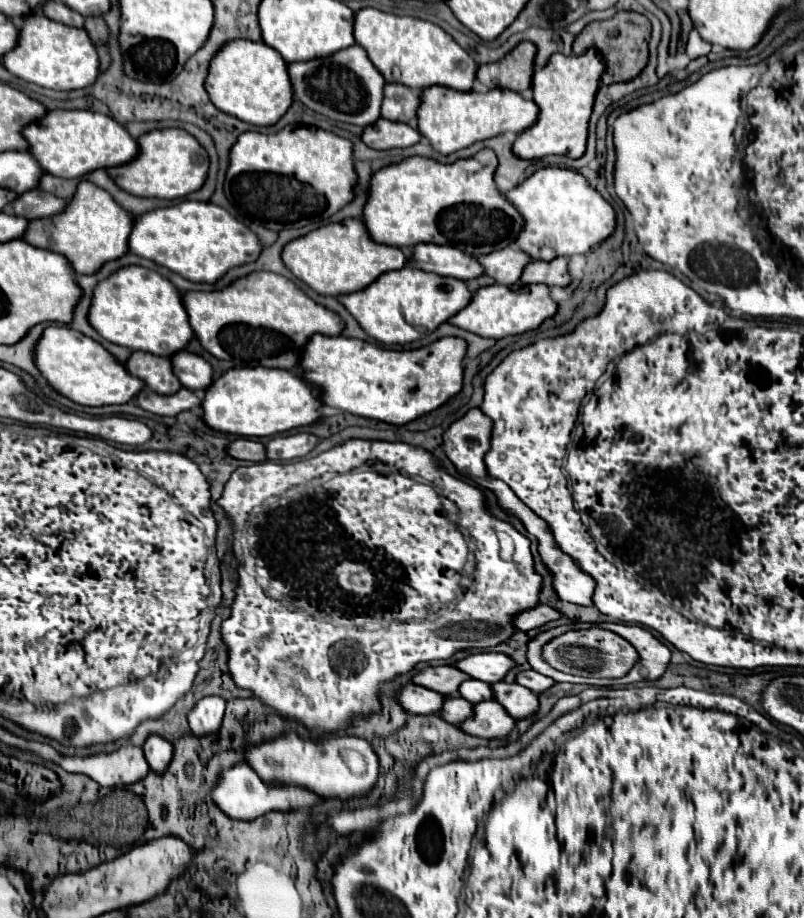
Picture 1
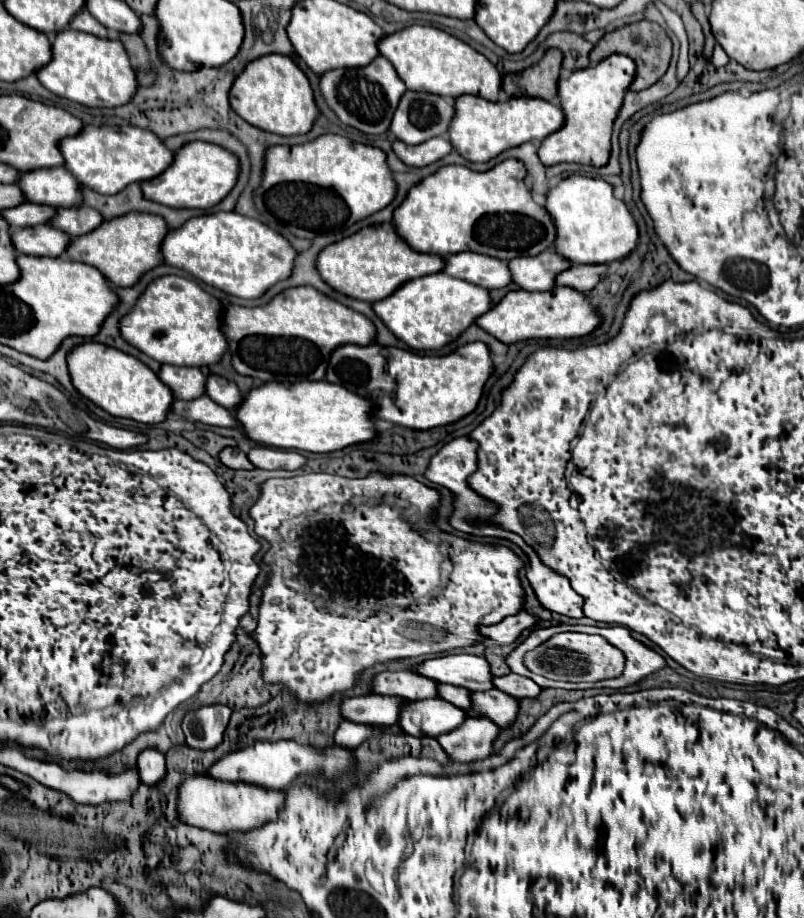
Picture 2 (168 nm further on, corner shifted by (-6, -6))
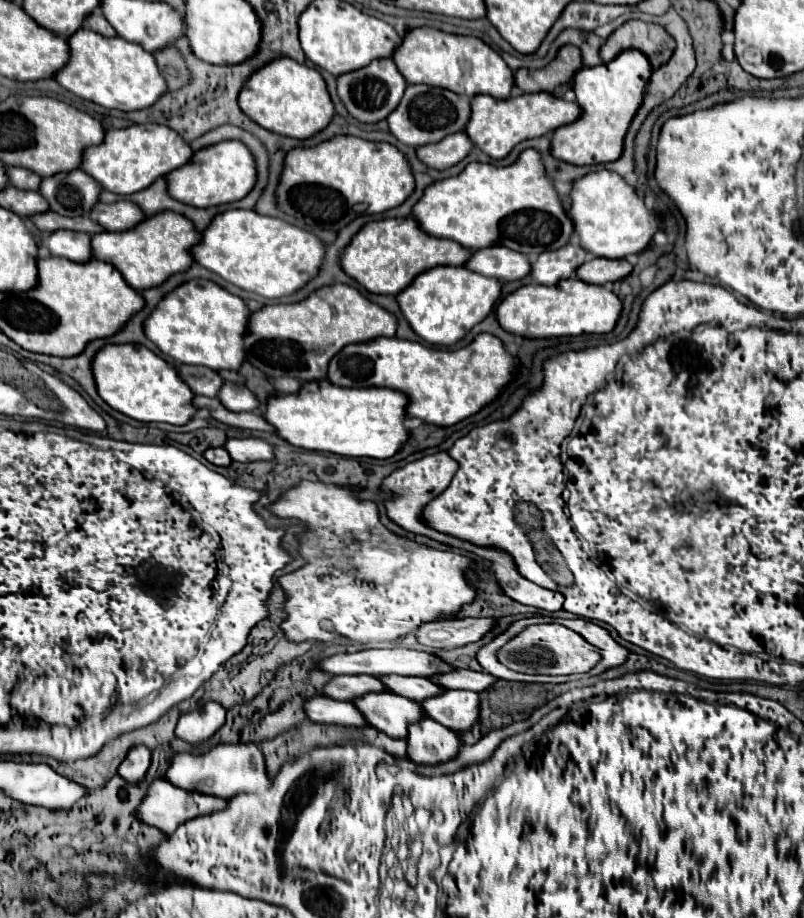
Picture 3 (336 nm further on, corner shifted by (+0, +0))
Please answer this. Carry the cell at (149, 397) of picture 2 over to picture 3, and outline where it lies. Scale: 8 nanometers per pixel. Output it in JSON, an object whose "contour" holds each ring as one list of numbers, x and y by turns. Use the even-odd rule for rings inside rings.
{"contour":[[106,345,100,349,94,357,94,379,100,397,112,409,136,421,186,425,198,411,192,405,196,393,182,381,178,369,144,345]]}

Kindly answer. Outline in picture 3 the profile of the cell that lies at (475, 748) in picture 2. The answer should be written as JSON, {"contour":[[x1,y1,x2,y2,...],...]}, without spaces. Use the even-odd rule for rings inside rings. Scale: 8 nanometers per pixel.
{"contour":[[422,719,422,723,412,723,406,743,408,743,406,757,412,763,422,763,422,765,446,763,454,759,456,753,462,749,458,733,442,727,432,719]]}

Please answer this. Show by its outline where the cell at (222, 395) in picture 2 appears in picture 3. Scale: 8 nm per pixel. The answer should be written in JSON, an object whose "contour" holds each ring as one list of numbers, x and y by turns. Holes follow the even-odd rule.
{"contour":[[226,383,220,391,220,401,230,409,230,411,256,411,260,407,258,397,242,385,234,385,234,383]]}

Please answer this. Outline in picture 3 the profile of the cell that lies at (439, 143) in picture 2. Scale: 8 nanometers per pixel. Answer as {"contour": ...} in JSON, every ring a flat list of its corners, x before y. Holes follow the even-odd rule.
{"contour":[[462,131,462,133,454,133,446,139,442,139,440,143,432,143,432,145,424,145,418,147,418,157,432,169,448,169,456,163,460,163,470,151,472,151,472,143,470,137]]}

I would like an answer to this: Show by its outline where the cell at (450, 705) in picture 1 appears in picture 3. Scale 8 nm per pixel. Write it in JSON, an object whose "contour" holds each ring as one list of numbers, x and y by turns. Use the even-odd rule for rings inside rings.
{"contour":[[384,691,362,695,358,699,352,699,352,703,362,711,366,725,394,739,406,739,406,727,424,717,418,701]]}

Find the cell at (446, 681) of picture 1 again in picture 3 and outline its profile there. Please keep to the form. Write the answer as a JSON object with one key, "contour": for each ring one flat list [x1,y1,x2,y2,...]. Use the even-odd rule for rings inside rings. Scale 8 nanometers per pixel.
{"contour":[[338,675,332,677,320,691,320,695,336,699,336,701,350,701,354,697,362,697,366,693,384,691,384,685,372,675]]}

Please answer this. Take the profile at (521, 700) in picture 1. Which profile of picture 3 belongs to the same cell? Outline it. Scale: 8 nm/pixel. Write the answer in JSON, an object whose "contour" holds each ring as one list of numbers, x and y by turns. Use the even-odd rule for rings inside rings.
{"contour":[[444,691,434,699,422,701,422,711,452,731,468,731,478,721,478,693]]}

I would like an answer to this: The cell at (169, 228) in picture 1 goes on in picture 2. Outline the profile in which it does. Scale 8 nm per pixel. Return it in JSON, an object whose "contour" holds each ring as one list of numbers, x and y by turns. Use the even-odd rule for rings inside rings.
{"contour":[[234,211,208,213,184,221,180,227,170,227,160,251,166,265,184,269,206,285,244,299,256,299,276,281,286,279,296,257,296,251,280,233]]}

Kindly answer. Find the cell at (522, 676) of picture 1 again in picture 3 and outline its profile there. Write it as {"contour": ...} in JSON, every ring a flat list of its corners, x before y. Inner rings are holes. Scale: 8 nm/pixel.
{"contour":[[454,669,442,675,430,675,428,677,432,683,438,683,442,689,462,689,462,691,484,691,490,687,496,677,488,673,476,673,470,669]]}

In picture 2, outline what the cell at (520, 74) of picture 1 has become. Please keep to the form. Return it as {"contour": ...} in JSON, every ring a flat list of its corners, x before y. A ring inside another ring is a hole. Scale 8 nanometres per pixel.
{"contour":[[548,49,536,65,516,73,516,81,520,83,520,87,528,97,550,101,552,97,556,97,560,61,562,61,562,53,558,49]]}

